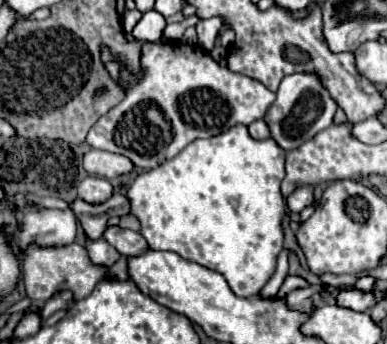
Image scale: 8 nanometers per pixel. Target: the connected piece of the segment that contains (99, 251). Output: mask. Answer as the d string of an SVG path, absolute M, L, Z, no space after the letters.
M103 238L95 240L95 242L87 242L87 252L89 252L89 258L95 266L103 266L103 268L109 268L115 264L115 260L119 258L119 252L109 246Z

